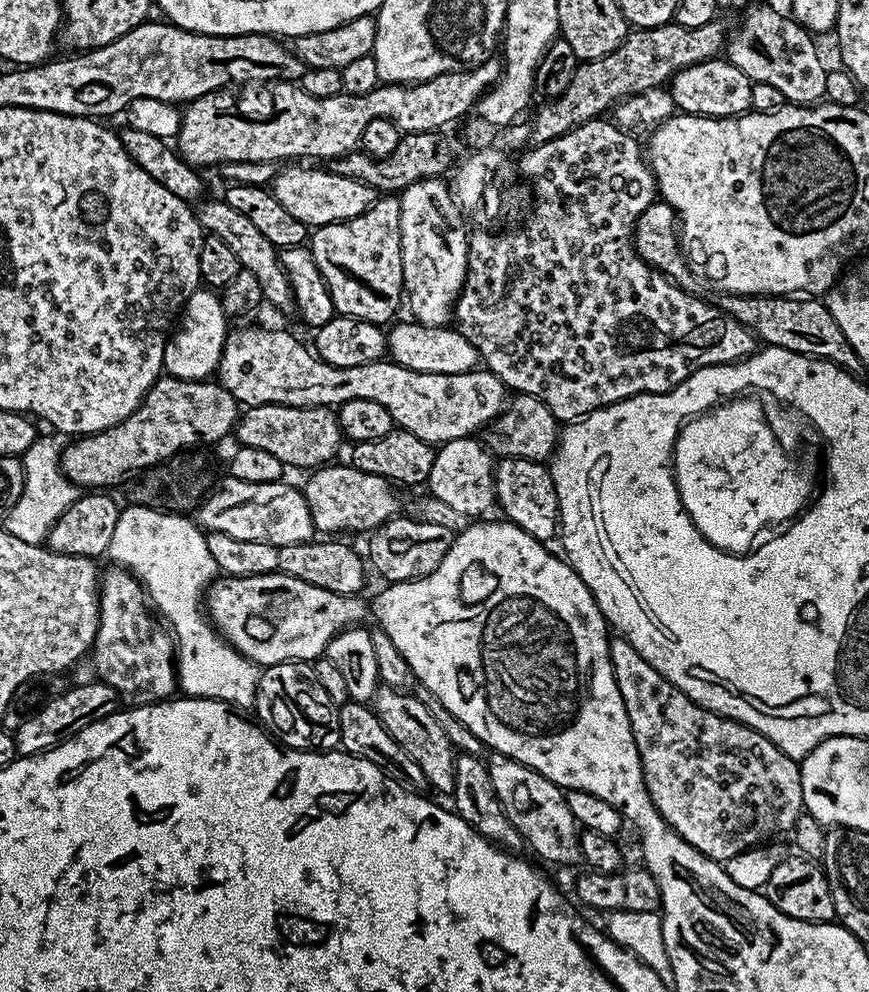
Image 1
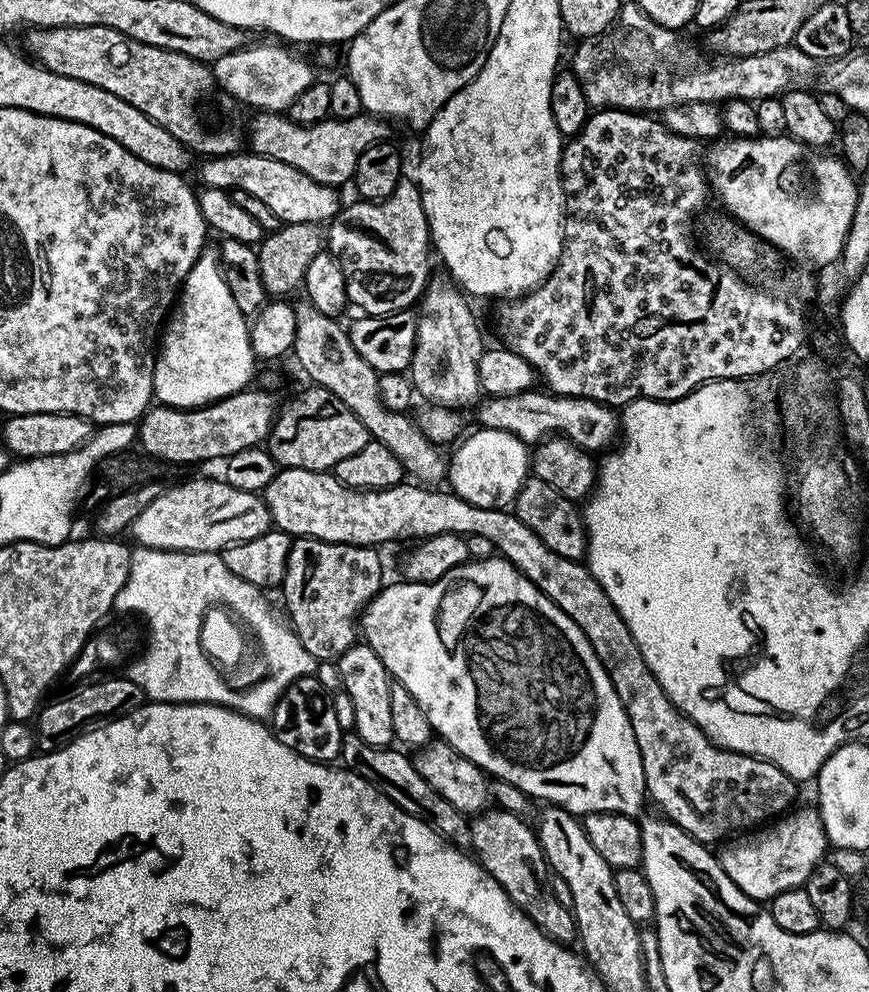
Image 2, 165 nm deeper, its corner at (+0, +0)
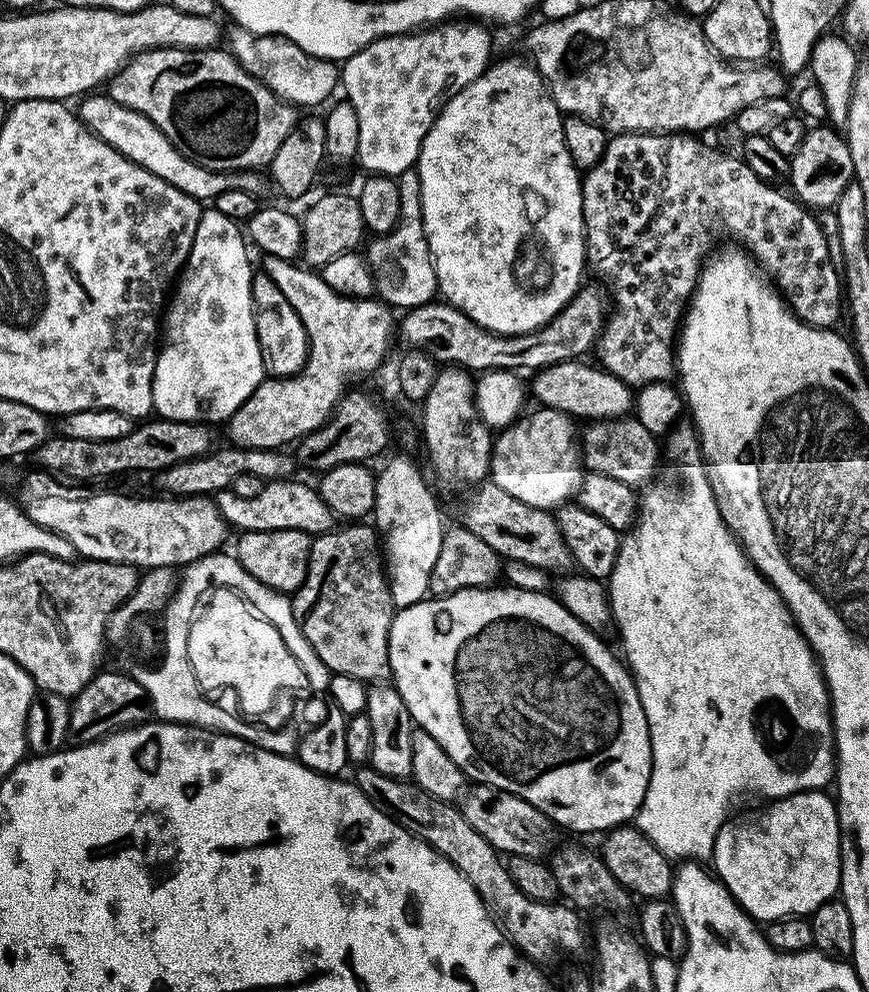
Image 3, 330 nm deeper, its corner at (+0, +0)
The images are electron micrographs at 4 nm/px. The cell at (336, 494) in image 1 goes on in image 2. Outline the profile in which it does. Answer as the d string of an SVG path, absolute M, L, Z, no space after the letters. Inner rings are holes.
M280 468L276 477L264 487L262 495L265 506L270 510L273 525L293 538L313 536L326 542L369 546L381 546L380 544L388 544L391 540L412 539L412 542L419 542L438 534L456 534L463 537L481 535L490 538L495 544L495 551L509 560L522 575L530 578L530 582L534 582L534 586L538 586L538 590L542 590L542 594L546 594L546 598L557 604L576 623L578 630L586 634L594 654L598 654L598 662L602 662L630 718L630 726L634 730L634 738L642 754L647 799L651 803L653 800L664 811L661 813L671 820L683 835L691 836L701 845L712 846L715 840L723 841L733 834L755 830L775 821L797 803L795 802L797 781L790 779L778 766L763 760L760 756L719 748L687 714L679 712L674 702L670 702L658 678L654 678L654 674L646 666L646 658L642 658L642 650L638 650L638 642L634 642L630 626L622 622L622 614L618 614L614 602L606 598L606 590L598 586L598 578L594 578L587 563L562 558L562 554L554 554L554 550L550 550L550 546L546 546L542 538L538 538L538 534L534 534L530 526L526 526L526 522L517 518L515 511L474 506L451 490L436 491L440 490L432 486L421 486L416 482L401 482L382 490L348 488L342 482L338 482L338 478L331 472Z

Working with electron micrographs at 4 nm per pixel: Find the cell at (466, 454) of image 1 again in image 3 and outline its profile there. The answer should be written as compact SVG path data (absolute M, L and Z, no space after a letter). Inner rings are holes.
M543 406L532 412L521 415L519 419L495 437L492 445L492 467L490 469L491 483L502 486L506 494L514 494L518 502L526 502L526 506L535 508L547 508L555 510L561 504L569 503L575 497L580 483L584 480L586 471L582 463L582 452L578 447L578 428L574 425L573 417L567 416L557 408L545 408Z

